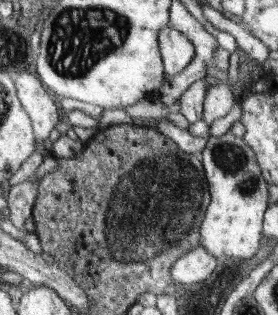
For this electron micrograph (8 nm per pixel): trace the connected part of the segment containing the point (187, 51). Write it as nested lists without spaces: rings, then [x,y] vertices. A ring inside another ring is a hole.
[[[169,25],[159,30],[159,52],[165,73],[178,75],[193,60],[195,47],[185,34]]]

